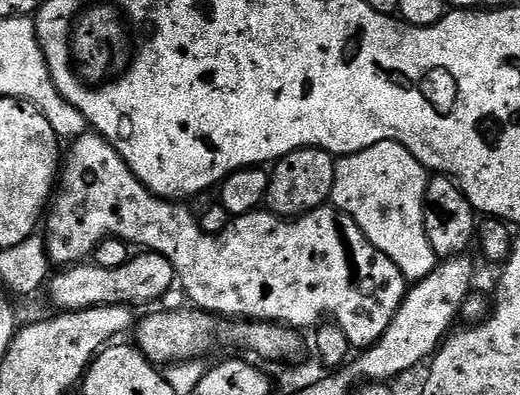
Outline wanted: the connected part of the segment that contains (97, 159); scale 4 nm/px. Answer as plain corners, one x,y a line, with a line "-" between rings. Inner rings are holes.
87,133
79,135
65,148
64,158
60,164
60,174
57,176
56,186
53,188
52,198
49,200
48,210
44,215
44,223
46,219
46,235
44,234
44,242
46,245
46,256
54,265
78,265
83,261
89,260
94,253
94,247
100,241
105,239
122,239
125,243
137,245
139,248
154,251
157,255
162,255
171,265
176,276
177,286
183,287
186,290
186,295
191,299
193,306
200,311
209,311
212,315
219,317
229,317
234,321
249,321
252,319
262,319
266,323
281,323
287,327
295,329
303,329
302,327
317,328
327,317
329,317
340,330
343,331
347,341
350,342
351,348
368,349
375,341
384,333
384,329
388,329
388,325
392,321
392,317
400,309
402,299
408,290
408,280
400,273
400,269
396,269
396,265
388,257
384,257
384,253
380,253
380,249
376,249
368,241
368,237
364,237
364,233
356,225
356,221
352,221
352,217
348,217
339,211
333,205
323,205
321,207
312,208
311,211
304,212
297,218
283,218
281,215
271,213
266,209
255,209
248,212
246,215
240,215
231,218
230,224
227,225
218,235
209,235
200,229
195,212
190,212
186,205
178,201
161,199
159,195
153,195
150,190
143,185
141,181
132,173
132,169
128,169
128,165
120,157
120,153
116,153
116,149
102,135
97,133

